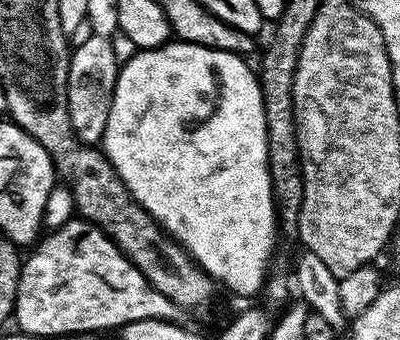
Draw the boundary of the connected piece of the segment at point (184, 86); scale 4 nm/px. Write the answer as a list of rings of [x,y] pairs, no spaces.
[[[168,41],[159,47],[136,50],[130,60],[118,68],[115,88],[109,105],[108,120],[105,121],[101,150],[106,155],[117,177],[125,185],[140,206],[155,219],[155,222],[179,243],[183,250],[215,280],[216,284],[228,287],[239,295],[257,296],[264,290],[271,266],[271,254],[275,251],[277,218],[274,189],[271,187],[270,161],[267,159],[266,109],[260,87],[260,76],[247,64],[248,60],[232,51],[218,51],[196,43]]]

